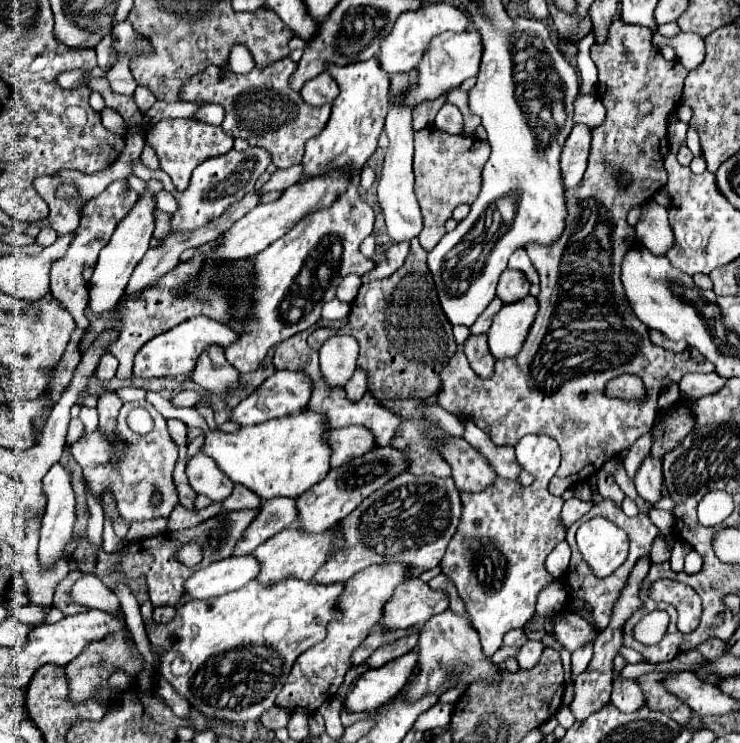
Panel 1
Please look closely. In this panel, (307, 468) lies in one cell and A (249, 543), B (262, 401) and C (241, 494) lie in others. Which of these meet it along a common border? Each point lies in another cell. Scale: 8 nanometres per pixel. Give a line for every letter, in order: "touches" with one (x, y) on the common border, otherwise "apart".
A: touches (279, 497)
B: touches (273, 418)
C: touches (249, 490)

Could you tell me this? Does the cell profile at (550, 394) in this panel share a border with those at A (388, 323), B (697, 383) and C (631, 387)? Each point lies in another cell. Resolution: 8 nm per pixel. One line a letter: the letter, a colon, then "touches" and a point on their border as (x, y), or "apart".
A: touches (440, 371)
B: touches (696, 373)
C: touches (622, 398)

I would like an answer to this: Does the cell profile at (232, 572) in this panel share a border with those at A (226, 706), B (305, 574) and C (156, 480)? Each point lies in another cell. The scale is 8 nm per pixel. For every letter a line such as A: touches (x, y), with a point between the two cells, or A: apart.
A: touches (224, 593)
B: touches (257, 564)
C: apart

